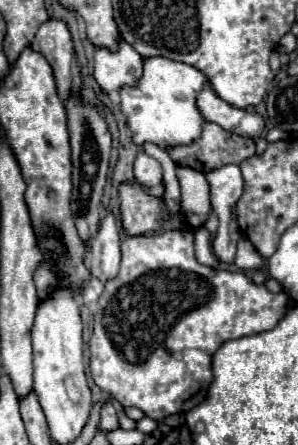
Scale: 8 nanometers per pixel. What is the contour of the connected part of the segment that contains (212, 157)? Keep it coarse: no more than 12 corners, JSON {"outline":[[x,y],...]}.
{"outline":[[207,122],[189,146],[167,150],[175,164],[209,172],[255,154],[251,138]]}

